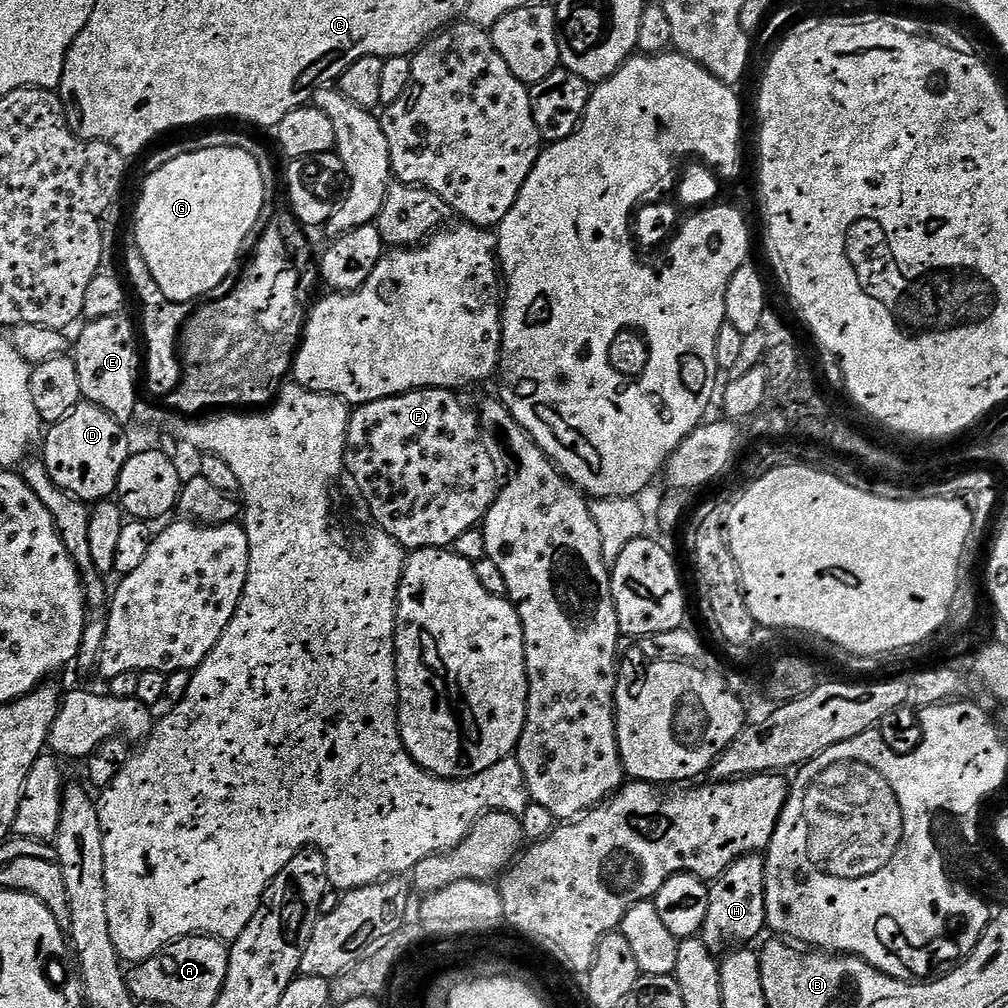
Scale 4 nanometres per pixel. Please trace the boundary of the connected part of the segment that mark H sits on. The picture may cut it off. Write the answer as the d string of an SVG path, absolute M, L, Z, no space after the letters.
M760 854L739 856L730 866L711 881L708 893L710 906L706 913L706 922L699 937L715 954L724 954L733 946L748 946L766 932L768 915L766 914L766 870L765 857Z

